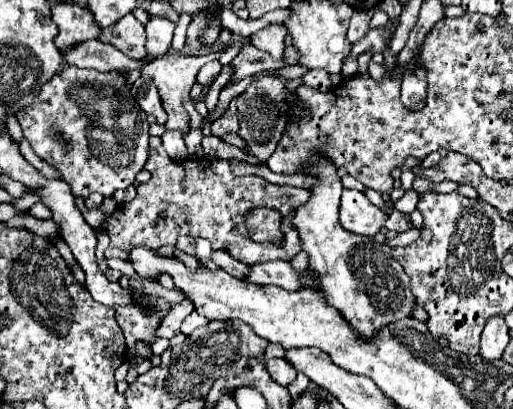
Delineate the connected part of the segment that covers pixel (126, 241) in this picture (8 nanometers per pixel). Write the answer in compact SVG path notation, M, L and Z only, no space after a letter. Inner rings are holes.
M163 147L149 151L145 169L151 173L151 179L137 185L135 199L121 203L107 221L107 231L111 237L111 245L105 251L107 257L121 257L127 261L129 249L143 245L155 251L163 245L175 245L179 235L189 235L195 239L203 237L213 245L213 249L223 249L231 257L251 265L273 259L291 261L301 251L301 237L297 237L297 229L293 229L291 219L293 209L309 199L309 189L275 185L257 175L239 177L231 171L229 159L211 161L201 157L175 161ZM257 207L269 207L281 213L283 239L279 243L253 241L249 237L245 217Z

